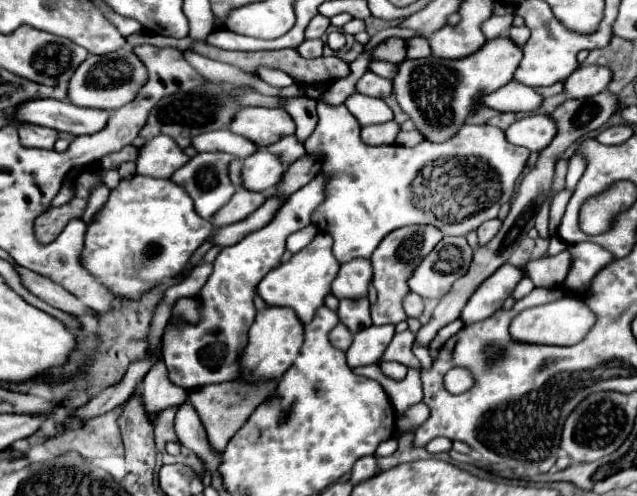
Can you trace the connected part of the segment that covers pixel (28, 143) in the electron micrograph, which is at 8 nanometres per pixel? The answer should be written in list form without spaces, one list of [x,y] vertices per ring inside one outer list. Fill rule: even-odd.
[[[23,123],[23,125],[17,127],[17,131],[19,131],[21,145],[25,145],[25,147],[53,149],[53,145],[55,145],[55,141],[57,141],[57,131],[55,131],[55,129],[49,129],[49,127]]]

